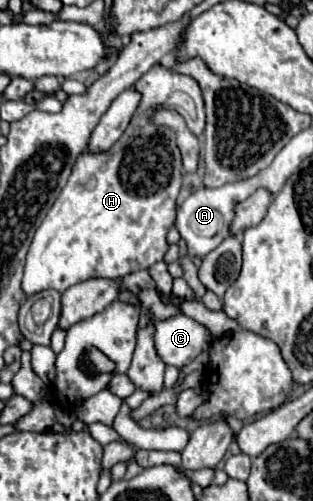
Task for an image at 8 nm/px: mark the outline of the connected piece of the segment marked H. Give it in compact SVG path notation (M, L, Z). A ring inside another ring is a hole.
M162 64L152 66L136 84L134 90L142 94L142 100L126 128L126 132L120 136L120 140L102 154L90 154L82 152L74 164L74 170L68 178L68 184L62 188L58 200L48 210L44 222L34 234L32 246L26 256L24 266L24 278L22 278L22 292L26 296L32 296L40 290L58 290L64 292L66 288L90 280L90 278L124 278L126 274L138 272L142 268L150 268L154 262L162 260L166 250L170 248L166 242L166 232L176 220L176 198L180 192L182 182L182 160L180 150L176 146L176 136L170 130L164 130L162 126L154 126L150 122L150 114L168 102L168 98L174 92L184 92L194 100L196 116L192 118L188 112L186 124L194 134L204 132L204 100L200 86L194 78L176 74L170 68L164 68Z

